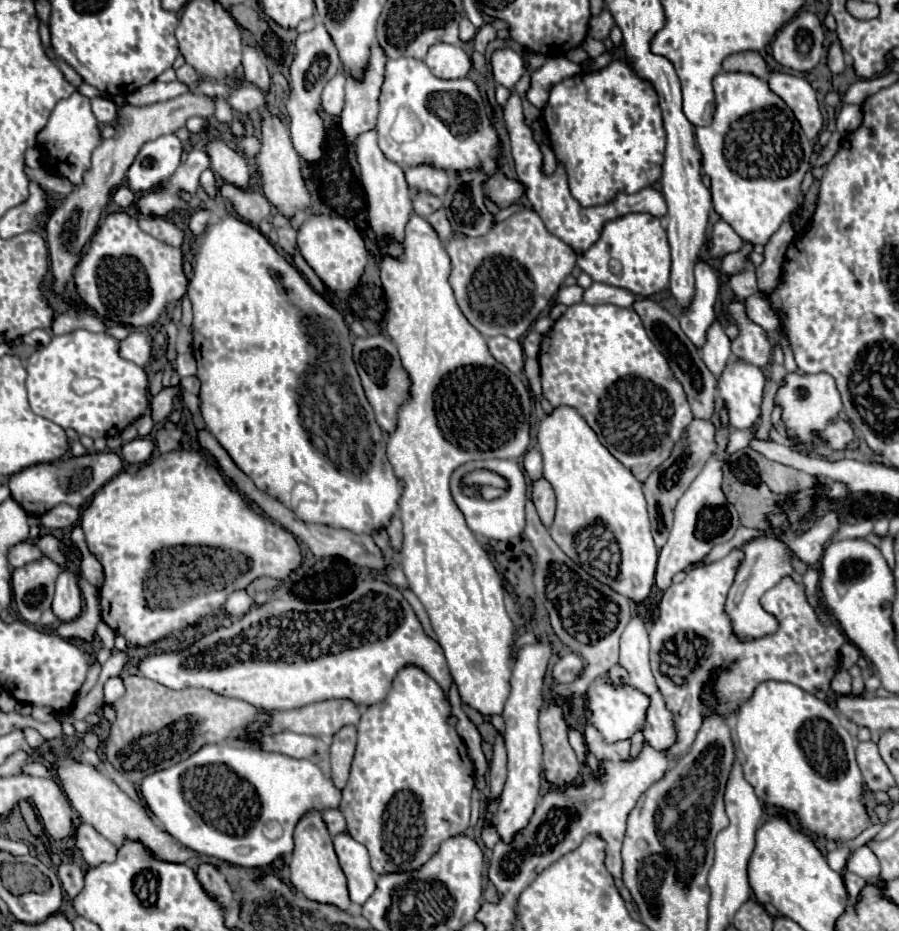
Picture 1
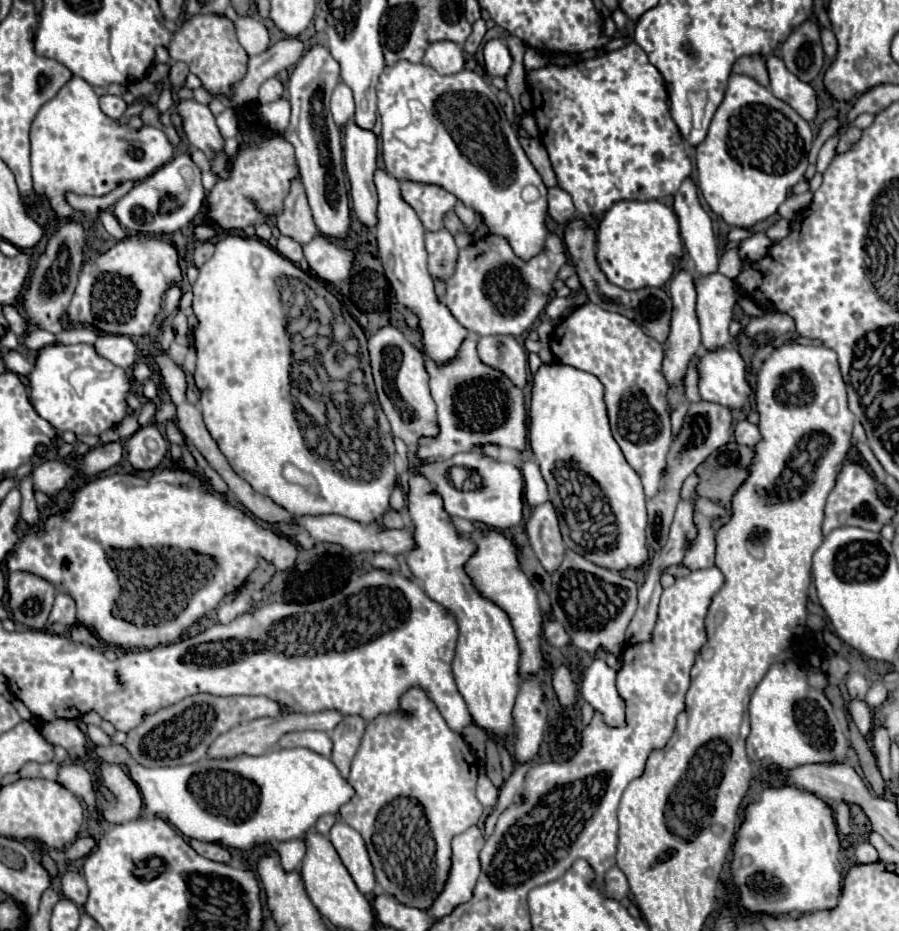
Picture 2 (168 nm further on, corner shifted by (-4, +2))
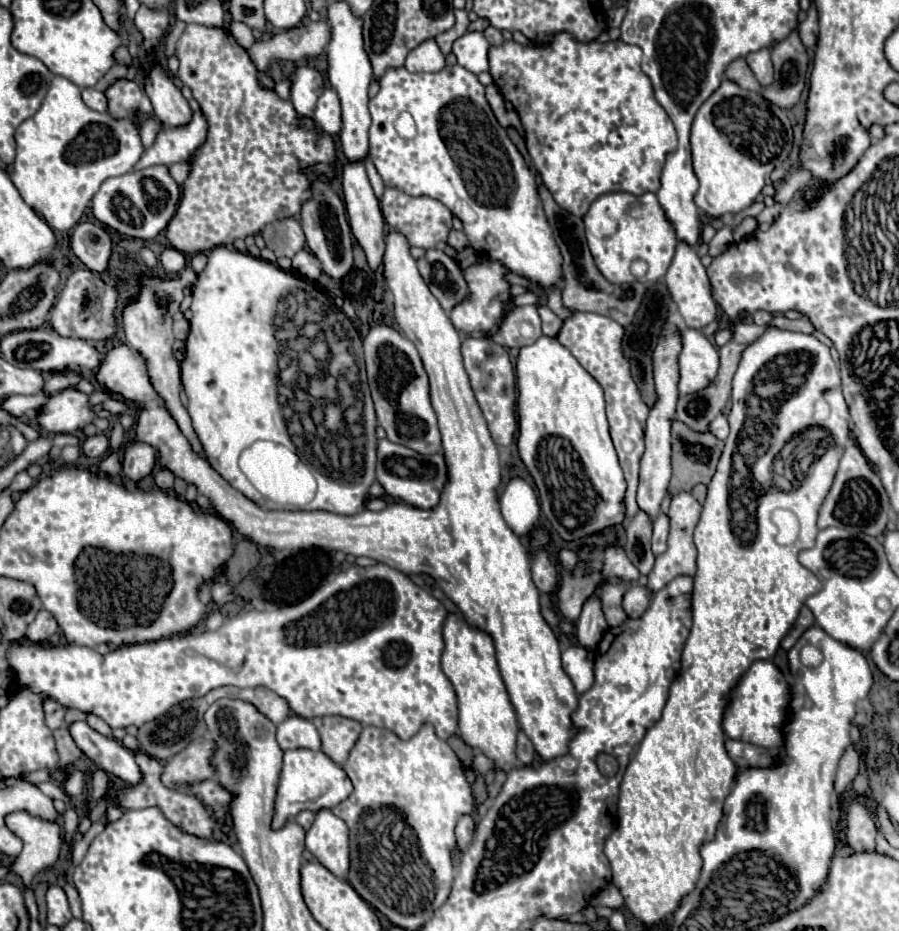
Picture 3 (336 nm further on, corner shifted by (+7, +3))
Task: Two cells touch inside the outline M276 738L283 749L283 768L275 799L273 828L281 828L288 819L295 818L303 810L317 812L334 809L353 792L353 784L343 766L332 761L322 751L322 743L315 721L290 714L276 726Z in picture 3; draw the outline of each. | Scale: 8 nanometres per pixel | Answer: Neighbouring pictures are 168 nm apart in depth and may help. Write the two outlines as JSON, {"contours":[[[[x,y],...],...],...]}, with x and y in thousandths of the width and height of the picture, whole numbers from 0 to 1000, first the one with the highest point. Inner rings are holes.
{"contours":[[[[323,767],[319,772],[307,780],[307,793],[315,808],[326,805],[358,806],[358,798],[350,774]]],[[[326,805],[316,808],[315,825],[306,858],[304,889],[313,889],[320,880],[328,879],[337,870],[353,872],[372,869],[393,851],[393,842],[382,823],[369,817],[358,806]]]]}

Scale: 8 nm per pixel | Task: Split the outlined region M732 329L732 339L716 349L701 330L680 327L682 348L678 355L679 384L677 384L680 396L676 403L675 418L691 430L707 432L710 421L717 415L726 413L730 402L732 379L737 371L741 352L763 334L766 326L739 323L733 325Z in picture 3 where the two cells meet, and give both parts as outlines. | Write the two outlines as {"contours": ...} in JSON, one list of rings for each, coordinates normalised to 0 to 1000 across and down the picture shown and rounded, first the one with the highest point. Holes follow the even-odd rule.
{"contours":[[[[822,347],[821,349],[815,349],[814,353],[814,364],[799,374],[800,397],[798,398],[798,404],[793,406],[793,409],[791,409],[786,416],[782,417],[781,420],[775,420],[768,424],[755,425],[754,427],[751,449],[755,451],[755,453],[768,459],[769,462],[779,463],[779,465],[782,463],[786,464],[790,452],[795,450],[798,446],[808,444],[812,432],[814,407],[815,404],[818,404],[818,398],[820,398],[824,378],[826,378],[826,375],[829,375],[833,368],[838,368],[840,364],[844,363],[844,360],[849,359],[852,350]]],[[[756,351],[759,374],[754,381],[755,424],[781,420],[800,397],[799,375],[780,354]]]]}

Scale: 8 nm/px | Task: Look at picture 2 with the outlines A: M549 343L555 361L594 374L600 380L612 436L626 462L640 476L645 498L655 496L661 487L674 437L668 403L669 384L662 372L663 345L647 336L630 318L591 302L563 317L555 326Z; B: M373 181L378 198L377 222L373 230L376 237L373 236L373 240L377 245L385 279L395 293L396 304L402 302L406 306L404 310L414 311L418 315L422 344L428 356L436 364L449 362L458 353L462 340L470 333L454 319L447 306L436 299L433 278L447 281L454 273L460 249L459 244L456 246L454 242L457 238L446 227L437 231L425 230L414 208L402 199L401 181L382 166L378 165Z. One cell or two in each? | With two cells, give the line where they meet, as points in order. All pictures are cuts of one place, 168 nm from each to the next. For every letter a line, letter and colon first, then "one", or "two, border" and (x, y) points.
A: one
B: two, border (426, 230), (424, 232), (426, 264), (433, 277)

